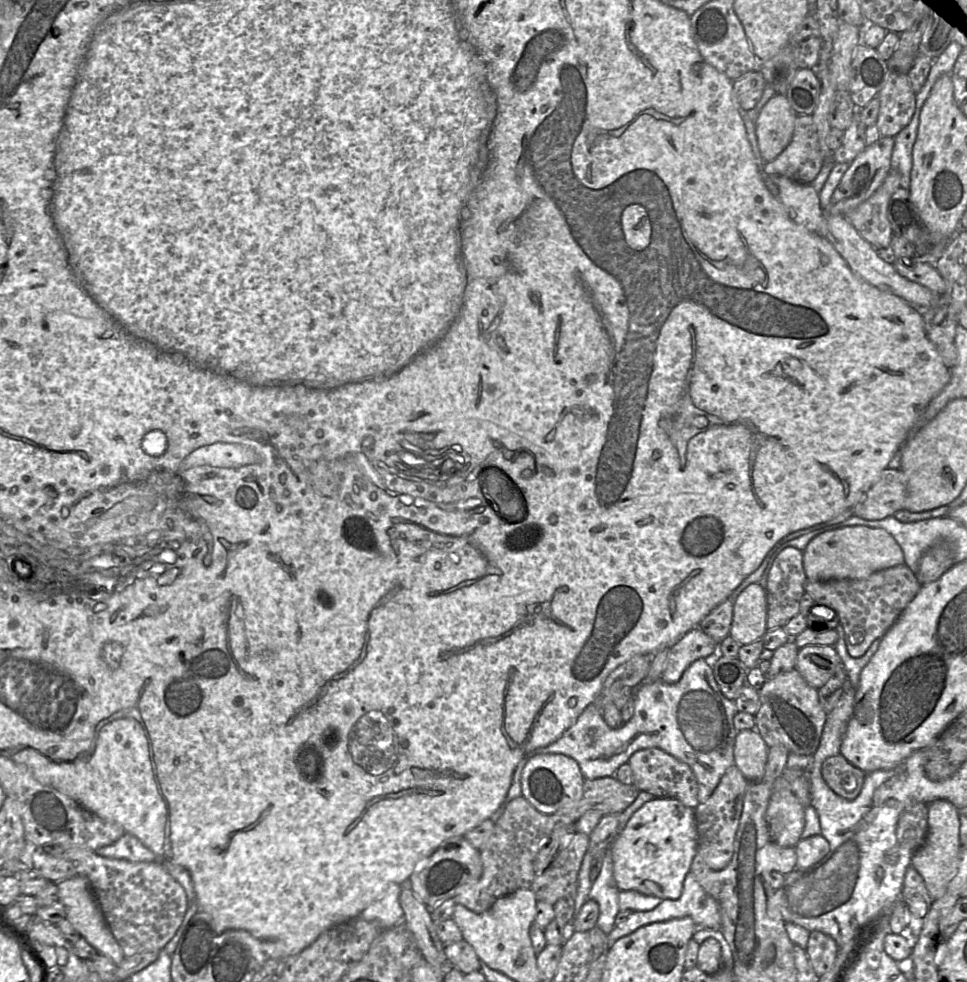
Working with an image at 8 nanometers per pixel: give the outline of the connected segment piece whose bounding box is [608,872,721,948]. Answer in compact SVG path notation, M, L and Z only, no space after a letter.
M692 873L685 876L683 889L679 898L664 899L650 911L634 911L627 920L619 925L616 925L608 934L609 948L621 937L629 935L642 926L667 921L674 918L682 918L689 916L693 919L698 928L708 928L713 930L721 930L721 913L718 902L699 885Z

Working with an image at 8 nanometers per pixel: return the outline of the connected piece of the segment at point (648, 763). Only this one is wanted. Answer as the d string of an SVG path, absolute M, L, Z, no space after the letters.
M651 747L635 752L628 764L633 772L633 785L654 797L674 798L687 807L694 809L698 804L698 783L692 769L664 750Z

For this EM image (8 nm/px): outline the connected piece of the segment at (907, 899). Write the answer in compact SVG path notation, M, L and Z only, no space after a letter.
M911 865L905 872L902 899L910 916L908 928L914 937L918 937L933 899L928 893L923 878Z

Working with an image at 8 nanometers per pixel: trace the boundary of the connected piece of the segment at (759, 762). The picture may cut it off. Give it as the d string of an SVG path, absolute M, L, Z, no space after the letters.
M755 729L737 732L734 762L749 782L762 781L769 747Z

